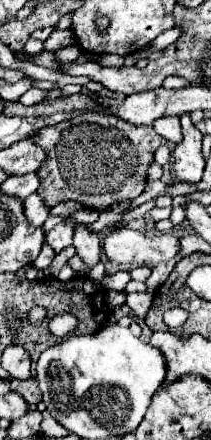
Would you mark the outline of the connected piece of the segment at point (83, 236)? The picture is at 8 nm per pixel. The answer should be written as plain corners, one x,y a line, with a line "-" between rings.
77,225
75,235
73,235
73,247
77,249
77,255
89,265
95,267
101,261
99,253
99,235
89,231
87,225

